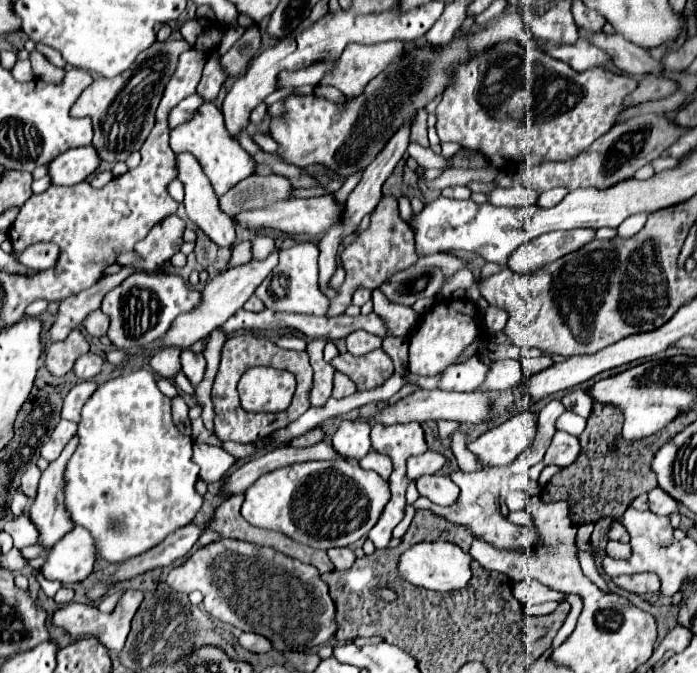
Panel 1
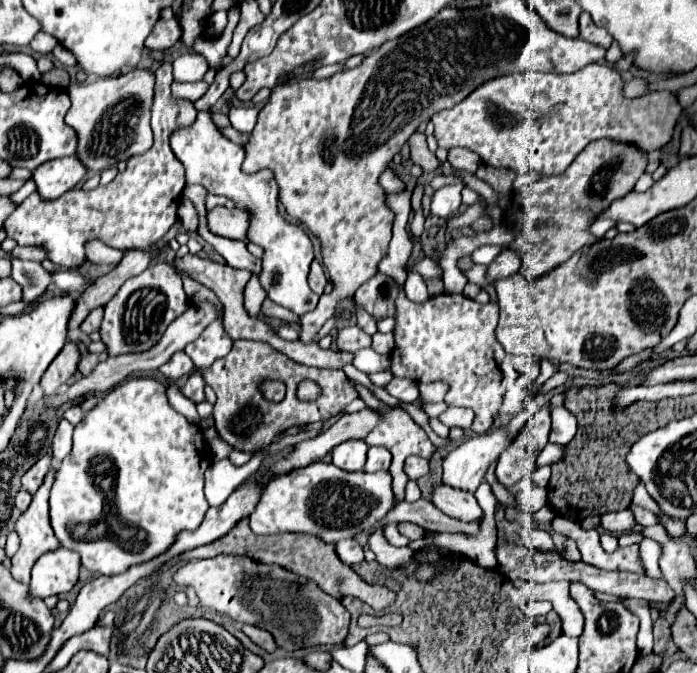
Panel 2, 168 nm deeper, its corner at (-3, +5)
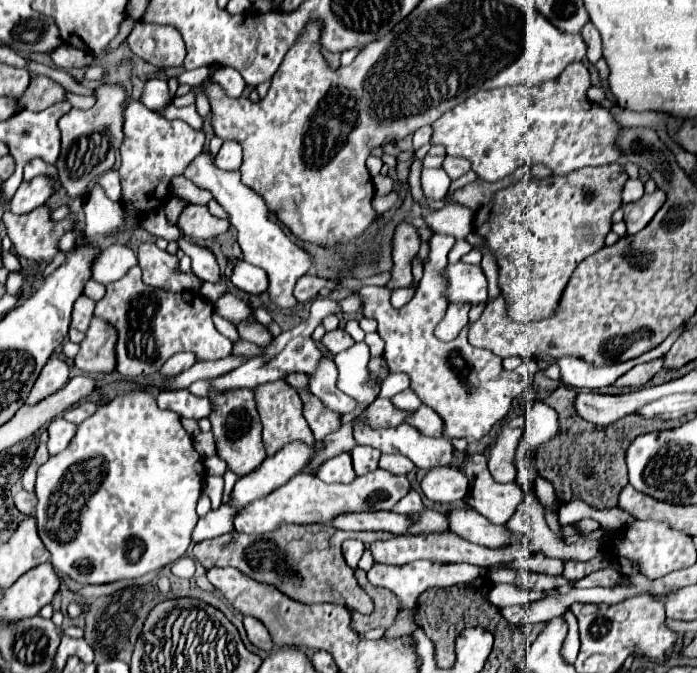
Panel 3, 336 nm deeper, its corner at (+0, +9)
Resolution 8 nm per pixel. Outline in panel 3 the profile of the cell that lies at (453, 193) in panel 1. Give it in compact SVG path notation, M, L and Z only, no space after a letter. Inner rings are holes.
M451 202L425 218L425 222L431 226L433 232L451 234L455 238L465 238L469 232L473 232L473 220L475 212L457 202Z

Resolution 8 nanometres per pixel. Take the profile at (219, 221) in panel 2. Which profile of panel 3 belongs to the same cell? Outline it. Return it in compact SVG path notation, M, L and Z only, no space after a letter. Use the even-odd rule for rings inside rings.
M189 204L185 208L185 212L179 218L179 224L181 224L185 236L189 236L191 240L217 238L217 236L225 234L231 226L227 220L211 216L207 206L197 206L197 204Z

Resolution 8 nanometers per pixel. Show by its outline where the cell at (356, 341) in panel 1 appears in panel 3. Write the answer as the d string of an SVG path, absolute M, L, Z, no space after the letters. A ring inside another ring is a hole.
M341 328L327 332L321 342L323 342L323 346L325 346L331 354L339 354L341 350L347 350L349 346L355 344L355 340L353 340L345 330L341 330Z

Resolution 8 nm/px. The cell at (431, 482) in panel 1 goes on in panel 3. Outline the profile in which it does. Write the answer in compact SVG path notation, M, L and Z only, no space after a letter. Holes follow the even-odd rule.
M455 506L445 516L449 522L449 530L453 530L455 534L459 534L471 542L495 548L495 546L509 544L509 540L511 540L505 526L491 524L479 512L471 510L469 506Z

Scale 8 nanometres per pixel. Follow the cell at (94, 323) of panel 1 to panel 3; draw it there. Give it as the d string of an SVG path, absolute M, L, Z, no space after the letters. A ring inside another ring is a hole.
M81 296L75 306L73 306L73 320L71 320L71 326L81 330L81 332L87 332L89 328L89 322L93 318L93 310L95 310L95 302L87 296Z

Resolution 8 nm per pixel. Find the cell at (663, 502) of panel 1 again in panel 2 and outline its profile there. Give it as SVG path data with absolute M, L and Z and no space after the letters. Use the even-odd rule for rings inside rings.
M632 504L630 510L632 510L632 514L634 514L634 520L636 520L640 526L650 526L650 524L656 524L656 522L658 522L652 512L648 512L648 510L640 508L640 506L634 506L634 504Z

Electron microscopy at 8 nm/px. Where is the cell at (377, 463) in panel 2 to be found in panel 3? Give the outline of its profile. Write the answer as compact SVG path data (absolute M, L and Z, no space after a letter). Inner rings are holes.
M355 446L351 450L351 458L353 458L355 474L367 474L369 470L377 468L381 452L375 450L373 446Z

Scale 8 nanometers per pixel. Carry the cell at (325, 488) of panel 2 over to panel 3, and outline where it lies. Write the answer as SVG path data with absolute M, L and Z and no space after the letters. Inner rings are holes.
M381 468L357 476L351 484L325 484L317 478L317 474L305 472L293 476L269 496L255 500L245 510L241 510L235 518L235 530L245 534L265 534L277 530L283 524L331 524L333 518L349 512L391 510L407 492L409 482L405 476L395 476Z

